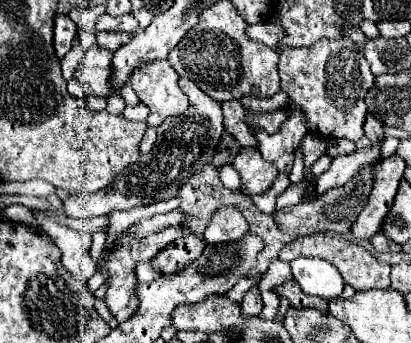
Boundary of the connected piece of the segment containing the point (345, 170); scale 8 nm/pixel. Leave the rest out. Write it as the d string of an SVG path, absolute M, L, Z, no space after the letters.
M380 146L362 148L348 156L338 156L332 160L332 166L318 176L318 194L346 184L366 162L374 162L380 158Z

